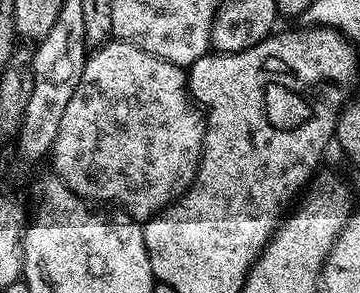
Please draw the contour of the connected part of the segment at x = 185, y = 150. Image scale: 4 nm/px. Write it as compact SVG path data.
M110 41L108 43L101 44L100 47L96 48L86 58L85 60L85 68L83 69L83 77L79 77L79 85L75 89L75 93L71 93L71 102L67 104L67 109L63 112L63 121L59 121L59 137L55 137L55 145L53 146L53 150L51 152L51 160L53 159L53 167L55 170L56 178L62 179L64 183L66 183L71 190L73 190L76 195L80 195L82 199L86 201L97 201L93 199L106 199L106 204L116 205L118 208L124 210L125 214L130 215L132 219L138 221L148 221L153 218L154 215L159 211L164 211L166 207L169 206L170 203L173 202L174 199L178 198L179 192L184 193L187 188L193 183L193 178L197 176L197 166L199 165L199 161L201 160L201 150L203 149L203 145L205 144L205 121L202 115L202 112L197 112L198 108L195 106L194 100L191 98L188 90L187 90L187 71L184 67L176 67L171 61L163 61L159 57L155 57L151 53L147 53L143 49L139 49L135 45L131 45L130 43L122 43L120 41Z

